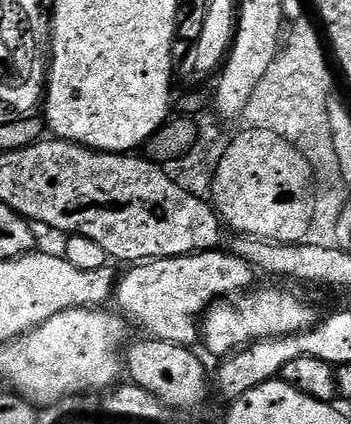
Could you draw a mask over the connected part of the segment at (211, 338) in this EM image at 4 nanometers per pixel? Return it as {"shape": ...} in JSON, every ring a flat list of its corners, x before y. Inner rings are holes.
{"shape":[[263,288,260,292,248,290,230,298,216,300,201,317,201,344,204,344,213,355,226,358,236,350,250,346,261,340,276,340,278,336,292,336,298,332,305,332,315,327,317,315,299,296,286,292,283,288]]}

